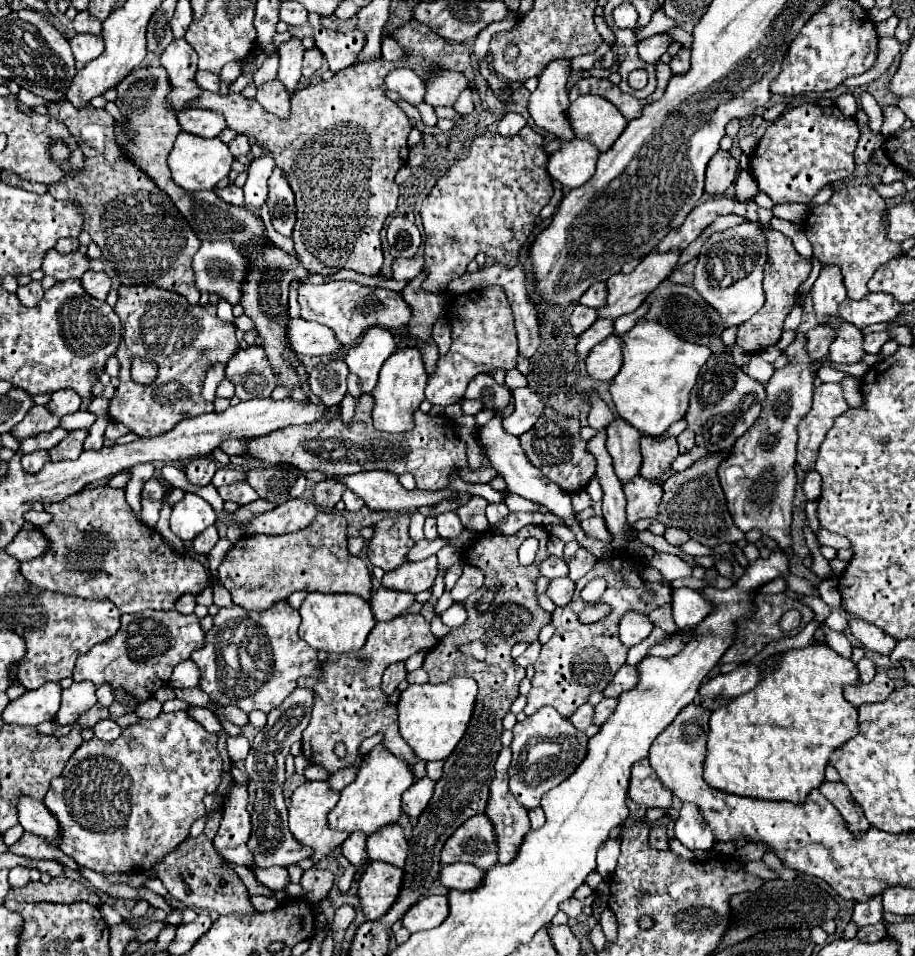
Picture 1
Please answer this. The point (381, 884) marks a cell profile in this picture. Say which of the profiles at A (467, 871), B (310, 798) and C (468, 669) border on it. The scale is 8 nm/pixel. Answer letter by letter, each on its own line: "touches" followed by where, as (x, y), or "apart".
A: apart
B: apart
C: touches (399, 890)

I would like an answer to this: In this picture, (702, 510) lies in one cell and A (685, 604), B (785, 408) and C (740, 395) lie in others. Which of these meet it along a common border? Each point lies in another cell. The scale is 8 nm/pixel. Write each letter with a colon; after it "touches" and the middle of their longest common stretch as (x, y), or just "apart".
A: apart
B: touches (718, 480)
C: touches (716, 451)

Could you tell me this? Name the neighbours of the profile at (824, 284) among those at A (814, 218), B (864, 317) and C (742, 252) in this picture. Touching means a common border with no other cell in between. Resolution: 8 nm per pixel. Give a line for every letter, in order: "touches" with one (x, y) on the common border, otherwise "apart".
A: touches (841, 275)
B: touches (838, 305)
C: apart

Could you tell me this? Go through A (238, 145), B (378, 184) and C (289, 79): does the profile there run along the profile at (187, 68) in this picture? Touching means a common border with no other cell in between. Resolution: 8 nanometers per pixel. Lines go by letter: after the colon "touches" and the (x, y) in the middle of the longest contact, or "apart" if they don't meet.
A: apart
B: touches (196, 97)
C: apart

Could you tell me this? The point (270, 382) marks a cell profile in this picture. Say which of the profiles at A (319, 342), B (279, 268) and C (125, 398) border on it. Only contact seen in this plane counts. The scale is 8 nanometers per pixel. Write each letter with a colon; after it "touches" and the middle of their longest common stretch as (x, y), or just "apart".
A: apart
B: touches (271, 365)
C: touches (232, 355)

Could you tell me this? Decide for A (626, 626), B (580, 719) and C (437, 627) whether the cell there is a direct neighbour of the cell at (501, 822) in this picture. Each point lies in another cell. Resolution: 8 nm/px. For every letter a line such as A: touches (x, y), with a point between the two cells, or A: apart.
A: apart
B: apart
C: apart

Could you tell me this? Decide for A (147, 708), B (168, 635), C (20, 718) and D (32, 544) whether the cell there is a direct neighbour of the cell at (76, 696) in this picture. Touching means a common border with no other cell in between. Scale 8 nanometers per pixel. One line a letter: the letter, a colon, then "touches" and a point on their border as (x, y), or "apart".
A: apart
B: touches (87, 679)
C: touches (59, 704)
D: apart

